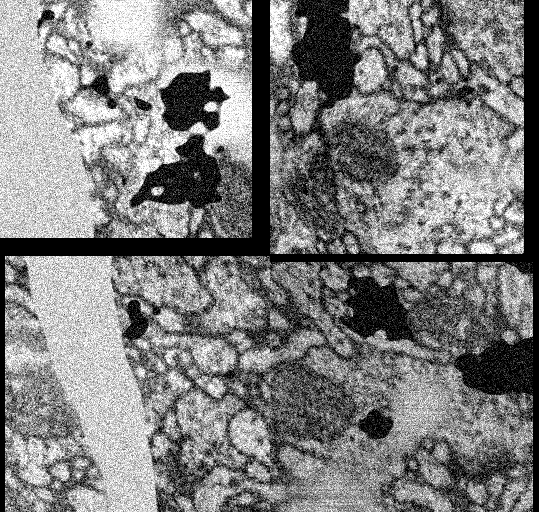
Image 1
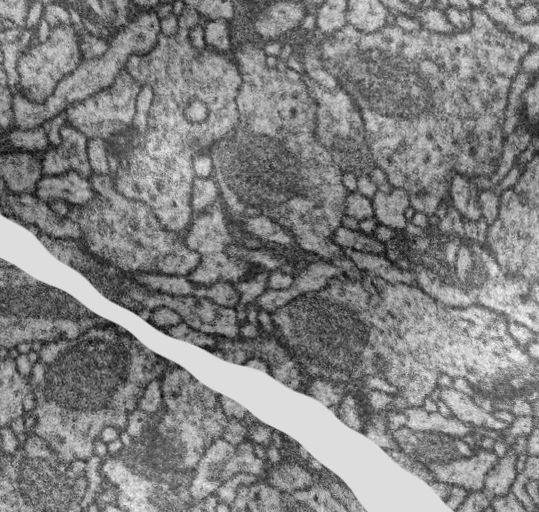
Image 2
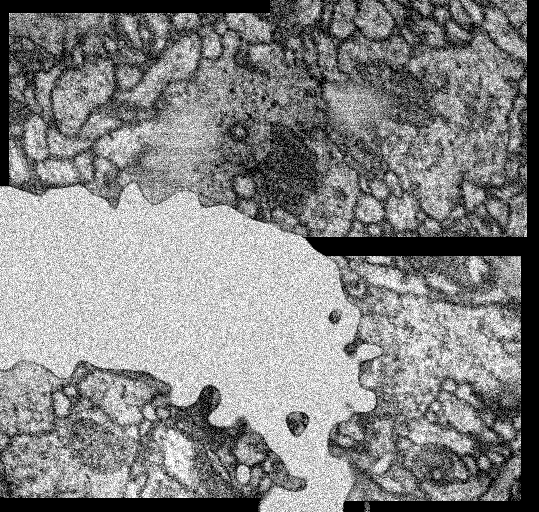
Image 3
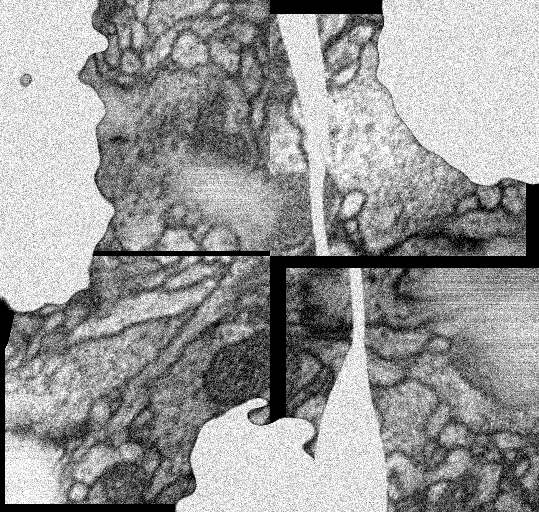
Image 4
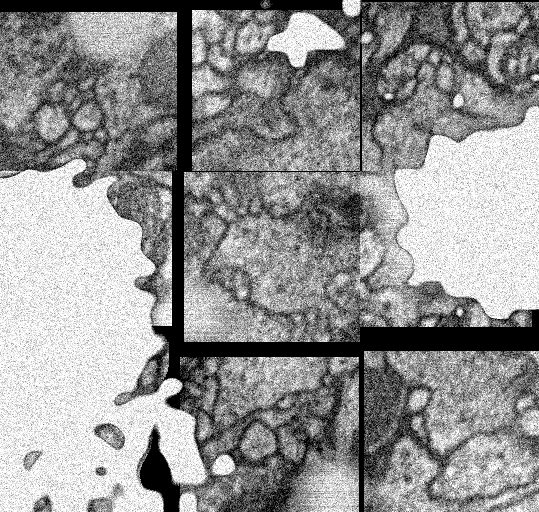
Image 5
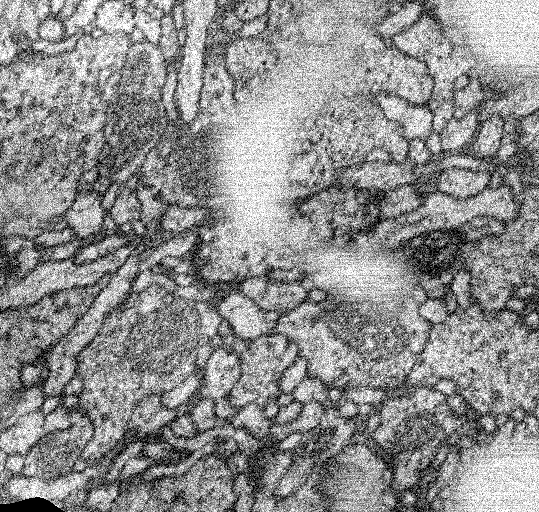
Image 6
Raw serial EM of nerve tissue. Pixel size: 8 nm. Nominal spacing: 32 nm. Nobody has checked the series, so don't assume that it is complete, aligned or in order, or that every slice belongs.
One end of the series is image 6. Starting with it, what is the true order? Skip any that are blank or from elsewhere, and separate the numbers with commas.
6, 4, 5, 1, 3, 2

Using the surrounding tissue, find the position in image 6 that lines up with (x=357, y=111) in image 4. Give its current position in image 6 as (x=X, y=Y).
(x=270, y=62)

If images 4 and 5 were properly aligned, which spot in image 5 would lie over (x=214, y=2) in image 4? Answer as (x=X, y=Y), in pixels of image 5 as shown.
(x=283, y=394)

